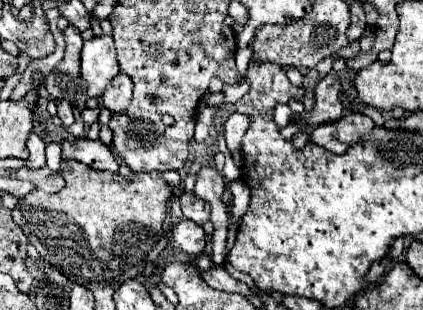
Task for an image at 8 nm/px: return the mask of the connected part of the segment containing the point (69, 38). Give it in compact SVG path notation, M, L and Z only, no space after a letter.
M68 25L64 31L64 41L66 41L64 59L60 61L56 71L50 71L50 75L44 81L44 87L54 99L62 97L72 105L76 105L78 111L84 111L88 95L84 81L80 79L80 49L82 49L80 31Z

